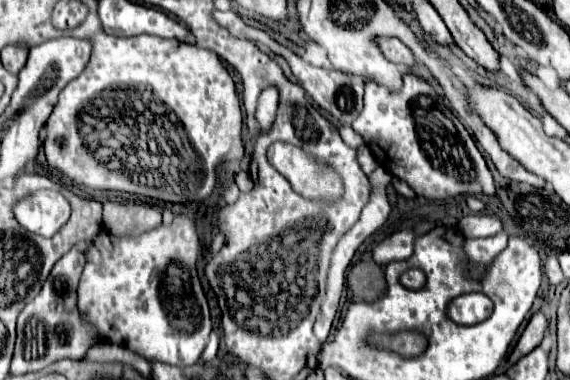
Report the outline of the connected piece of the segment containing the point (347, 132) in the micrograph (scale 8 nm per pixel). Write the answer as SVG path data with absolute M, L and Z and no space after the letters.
M340 125L338 127L340 131L340 135L342 135L342 139L344 139L344 143L346 145L350 145L350 147L354 147L354 149L360 149L360 147L364 147L364 139L350 127L350 125Z

